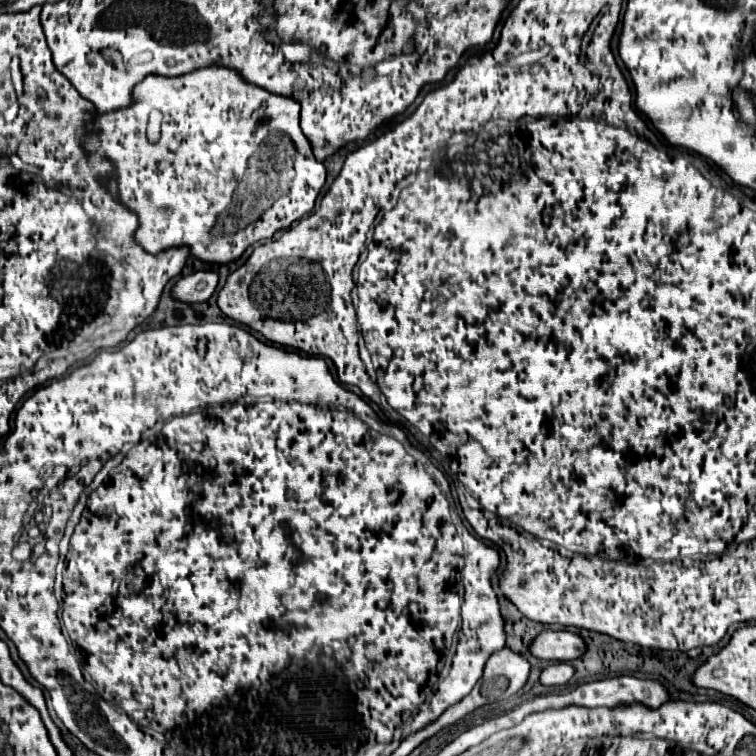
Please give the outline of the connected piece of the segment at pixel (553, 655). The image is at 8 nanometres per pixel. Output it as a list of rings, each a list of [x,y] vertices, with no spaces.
[[[544,630],[530,646],[532,654],[544,660],[560,660],[560,662],[572,662],[582,656],[582,652],[588,650],[584,638],[580,634],[560,630]]]

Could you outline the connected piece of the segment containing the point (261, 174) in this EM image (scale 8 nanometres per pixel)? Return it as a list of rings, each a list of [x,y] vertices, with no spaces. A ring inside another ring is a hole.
[[[222,66],[200,68],[176,78],[146,76],[134,88],[134,98],[136,104],[130,108],[96,116],[94,126],[100,134],[86,136],[84,148],[114,162],[118,170],[118,198],[138,214],[140,228],[134,238],[146,252],[156,254],[170,246],[186,244],[190,246],[190,252],[204,262],[228,264],[238,260],[250,244],[272,238],[276,230],[284,230],[294,220],[312,212],[326,180],[326,168],[314,158],[312,146],[300,130],[300,106],[292,98],[264,92],[262,88],[244,82],[234,70]],[[152,110],[160,110],[164,116],[162,136],[156,144],[150,144],[146,138],[148,114]],[[236,198],[244,202],[246,228],[242,230],[240,226],[234,234],[214,230],[218,214],[222,214],[222,210]],[[266,200],[270,200],[270,206],[264,210]]]

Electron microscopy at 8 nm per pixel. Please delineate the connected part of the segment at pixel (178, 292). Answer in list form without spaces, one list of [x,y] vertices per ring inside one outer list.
[[[198,270],[194,274],[182,276],[172,288],[172,296],[186,304],[206,302],[218,286],[218,272],[214,270]]]

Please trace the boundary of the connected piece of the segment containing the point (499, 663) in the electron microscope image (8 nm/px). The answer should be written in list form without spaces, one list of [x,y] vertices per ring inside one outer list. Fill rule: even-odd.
[[[502,648],[490,656],[490,662],[486,662],[484,668],[484,680],[492,680],[496,676],[506,676],[510,680],[506,694],[516,694],[528,682],[530,662],[522,654]]]

